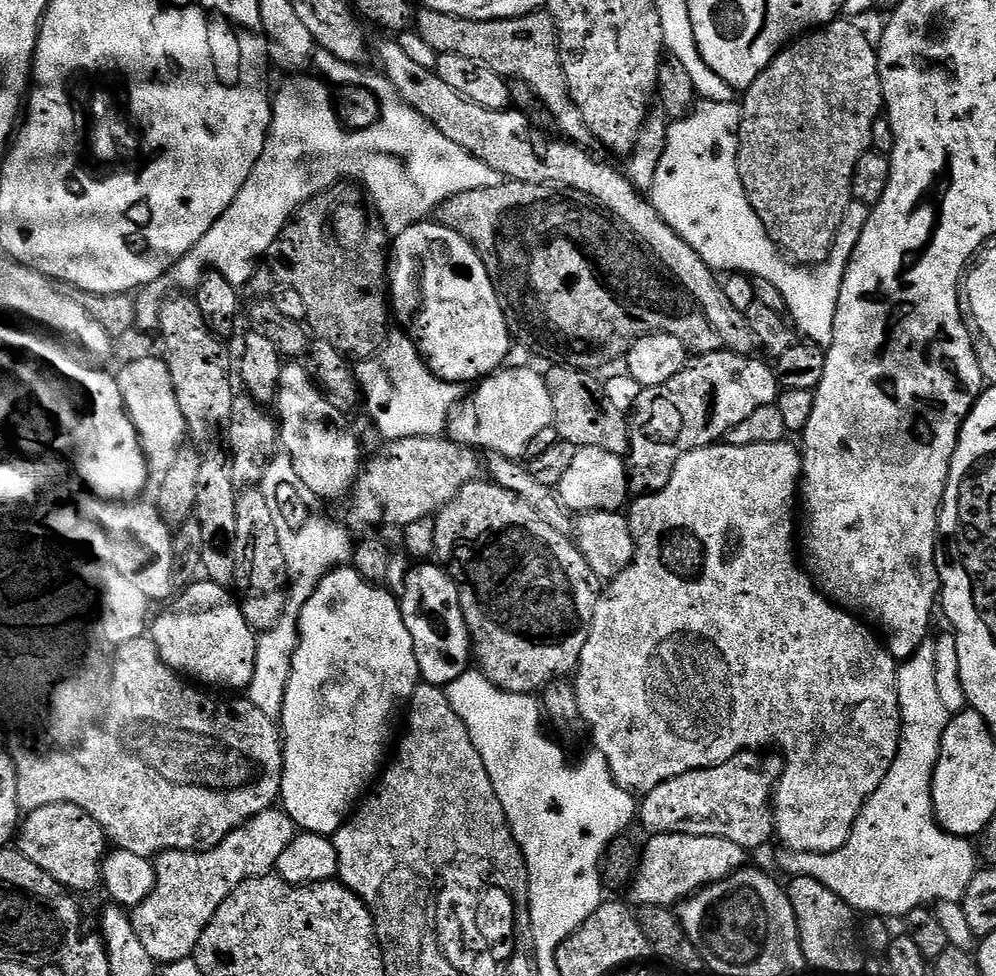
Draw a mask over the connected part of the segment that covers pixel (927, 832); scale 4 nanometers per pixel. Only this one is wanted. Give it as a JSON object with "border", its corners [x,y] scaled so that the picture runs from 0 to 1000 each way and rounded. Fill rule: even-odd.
{"border":[[[935,655],[928,656],[920,669],[900,685],[900,706],[906,739],[904,767],[890,797],[882,805],[879,814],[867,823],[867,829],[857,842],[857,850],[849,867],[840,873],[829,875],[791,871],[783,881],[792,899],[817,900],[825,904],[825,908],[837,912],[837,916],[841,916],[841,920],[845,920],[845,924],[849,924],[860,935],[872,934],[870,938],[876,941],[907,941],[914,936],[914,932],[936,928],[941,924],[963,926],[982,892],[982,873],[977,862],[966,857],[956,857],[948,851],[941,844],[939,826],[936,824],[934,781],[940,781],[943,777],[947,752],[954,737],[954,731],[950,723],[946,723],[946,714],[942,712],[942,698],[938,696],[939,669],[939,659]]]}

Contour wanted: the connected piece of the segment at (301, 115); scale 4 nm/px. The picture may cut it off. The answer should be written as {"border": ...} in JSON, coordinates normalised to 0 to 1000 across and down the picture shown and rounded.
{"border":[[[322,49],[318,50],[314,57],[313,70],[331,84],[332,89],[363,87],[367,92],[371,92],[381,102],[382,122],[376,129],[362,135],[347,133],[337,119],[335,98],[331,90],[329,94],[323,83],[316,82],[315,79],[309,78],[310,76],[290,77],[286,81],[289,83],[278,92],[277,98],[275,94],[272,99],[273,124],[269,130],[265,153],[251,182],[247,182],[247,191],[243,191],[243,195],[239,195],[239,203],[231,207],[231,215],[227,215],[227,219],[223,219],[223,223],[219,223],[219,227],[211,232],[207,244],[203,244],[199,252],[191,255],[174,278],[147,292],[136,304],[137,336],[140,339],[156,341],[161,334],[161,313],[167,304],[180,299],[192,300],[200,294],[205,281],[210,277],[227,285],[238,297],[244,296],[250,285],[256,281],[259,272],[269,261],[271,252],[275,252],[279,240],[283,240],[283,236],[298,215],[320,197],[338,192],[342,186],[356,186],[363,191],[378,216],[382,218],[382,226],[385,227],[387,236],[392,240],[403,234],[411,234],[429,226],[442,210],[468,195],[480,195],[503,189],[504,181],[492,170],[488,170],[488,166],[476,162],[471,156],[464,154],[464,150],[456,150],[456,145],[452,145],[452,141],[443,137],[431,123],[419,119],[418,114],[400,96],[400,90],[381,71],[347,65]]]}

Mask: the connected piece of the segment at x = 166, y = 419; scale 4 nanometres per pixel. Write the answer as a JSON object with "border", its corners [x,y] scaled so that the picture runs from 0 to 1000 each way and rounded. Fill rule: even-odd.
{"border":[[[160,364],[141,365],[118,381],[116,390],[122,400],[127,420],[135,432],[135,441],[141,446],[150,485],[164,486],[174,477],[189,447],[187,428],[183,428],[183,416],[179,416],[179,404],[175,404],[175,391],[168,371]]]}

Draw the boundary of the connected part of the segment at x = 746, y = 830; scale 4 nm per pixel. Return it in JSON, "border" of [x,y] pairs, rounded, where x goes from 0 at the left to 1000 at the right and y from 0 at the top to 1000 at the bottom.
{"border":[[[758,769],[746,770],[739,775],[733,781],[722,783],[720,787],[706,787],[700,791],[691,791],[688,795],[677,797],[673,801],[669,801],[665,805],[661,805],[655,811],[650,813],[646,817],[645,823],[641,828],[642,843],[647,843],[652,853],[666,855],[669,852],[680,852],[681,855],[689,855],[690,857],[716,857],[717,859],[731,859],[733,863],[741,863],[741,867],[745,867],[749,871],[755,869],[763,869],[771,860],[777,857],[777,813],[781,804],[781,800],[785,794],[785,779],[782,774],[767,775],[771,773],[760,773]]]}

